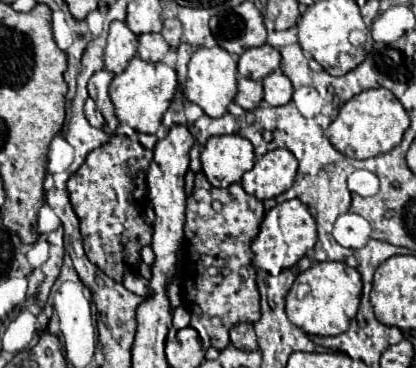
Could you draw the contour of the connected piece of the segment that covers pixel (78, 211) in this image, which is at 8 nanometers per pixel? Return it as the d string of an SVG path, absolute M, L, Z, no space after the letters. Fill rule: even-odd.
M108 70L96 72L88 82L90 98L104 114L104 132L110 136L106 144L92 150L86 162L70 176L68 194L74 214L80 220L80 232L84 238L86 256L112 280L122 282L126 274L138 272L140 250L152 242L152 226L142 218L146 188L146 170L152 160L152 150L146 150L139 142L120 134L118 118L114 114L112 100L108 96L108 86L112 74Z

